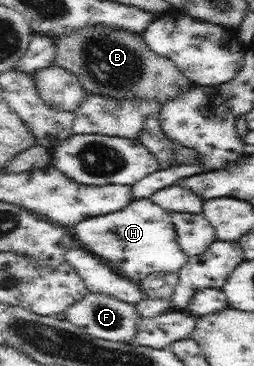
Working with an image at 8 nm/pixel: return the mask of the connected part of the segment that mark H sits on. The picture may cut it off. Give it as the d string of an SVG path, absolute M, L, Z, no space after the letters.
M136 198L120 212L98 216L76 227L78 244L90 248L112 268L140 280L156 272L179 273L190 263L190 255L181 246L172 212L155 204L152 199Z

